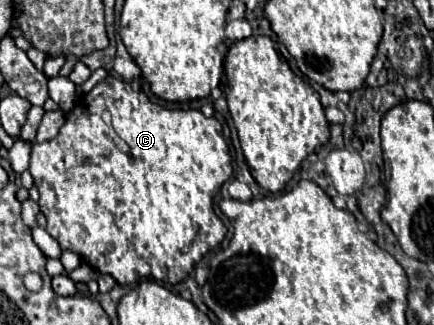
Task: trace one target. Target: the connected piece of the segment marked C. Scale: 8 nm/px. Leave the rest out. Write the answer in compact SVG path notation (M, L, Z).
M107 75L85 97L81 97L81 101L73 107L73 111L67 113L65 125L61 127L57 137L43 141L43 143L33 143L29 173L33 175L35 185L39 187L39 207L47 219L45 229L49 231L49 235L59 241L61 249L71 249L71 251L79 253L93 269L97 269L99 273L109 273L111 277L115 277L115 281L119 285L131 285L141 279L159 279L163 283L175 285L175 283L183 281L191 273L195 263L201 261L201 257L209 249L217 247L225 239L225 233L227 233L227 227L213 211L213 195L221 189L221 185L233 173L229 145L221 133L221 123L215 117L205 117L197 109L187 109L187 111L185 109L167 109L163 105L151 103L143 91L131 89L129 83L125 83L113 75Z

